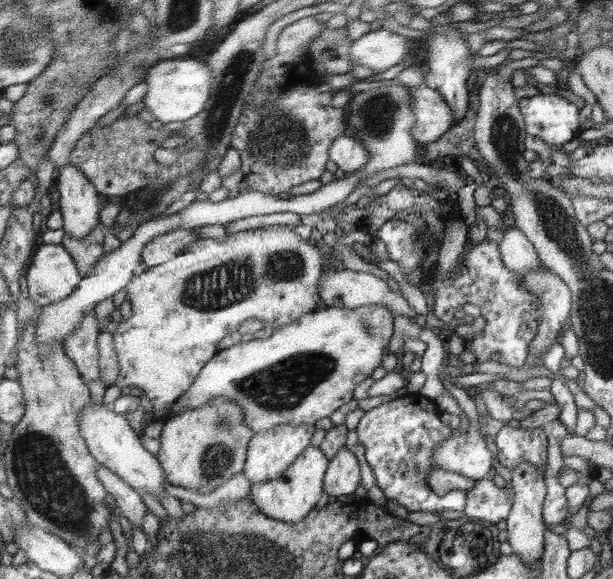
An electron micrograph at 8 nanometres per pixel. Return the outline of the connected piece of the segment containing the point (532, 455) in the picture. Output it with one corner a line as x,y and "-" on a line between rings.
504,425
494,443
498,447
498,461
502,467
511,470
520,463
528,463
538,467
542,475
546,473
550,438
544,429
512,428

